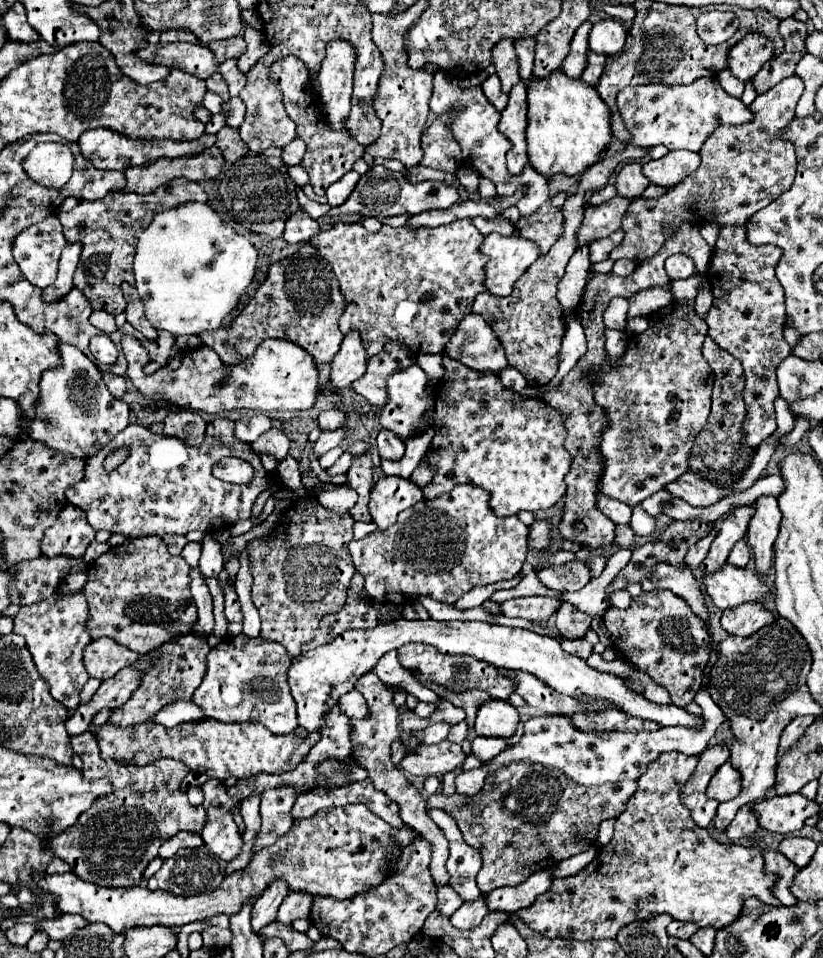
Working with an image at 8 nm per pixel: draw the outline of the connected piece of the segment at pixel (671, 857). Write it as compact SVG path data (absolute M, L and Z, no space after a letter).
M660 753L658 759L654 759L652 763L648 763L642 779L638 779L638 791L628 799L626 803L626 811L622 815L618 815L616 819L616 825L614 825L614 837L608 845L602 847L602 853L598 853L598 857L586 865L582 871L578 871L576 875L572 877L564 877L564 879L554 879L550 889L544 893L544 895L538 895L538 899L526 907L526 909L520 909L518 913L514 913L518 919L522 919L528 927L532 927L534 931L550 937L550 939L614 939L618 935L618 931L634 921L646 921L646 919L652 919L654 915L660 915L660 913L668 913L672 915L672 919L678 919L678 921L688 921L688 923L696 923L698 927L714 927L714 929L722 929L722 925L726 923L732 923L736 917L738 917L738 911L744 903L744 899L748 897L758 897L762 903L768 903L768 905L780 905L772 895L770 895L770 887L774 885L774 877L772 875L766 875L764 873L764 859L762 859L762 853L758 847L746 847L746 845L736 845L736 843L718 843L716 839L710 837L710 833L706 829L700 829L692 819L690 819L690 813L686 811L686 807L682 807L680 803L680 789L682 785L690 779L690 775L694 773L694 767L698 765L698 757L694 755L682 755L682 753Z

